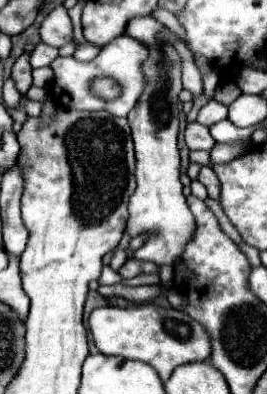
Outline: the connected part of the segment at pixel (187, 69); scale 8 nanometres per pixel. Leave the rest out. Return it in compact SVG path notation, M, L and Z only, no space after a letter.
M176 36L174 44L176 44L176 50L178 50L180 56L182 56L183 87L192 92L193 100L195 100L204 90L202 75L194 63L192 52L190 52L188 46L184 44L184 40L180 40L180 38Z

